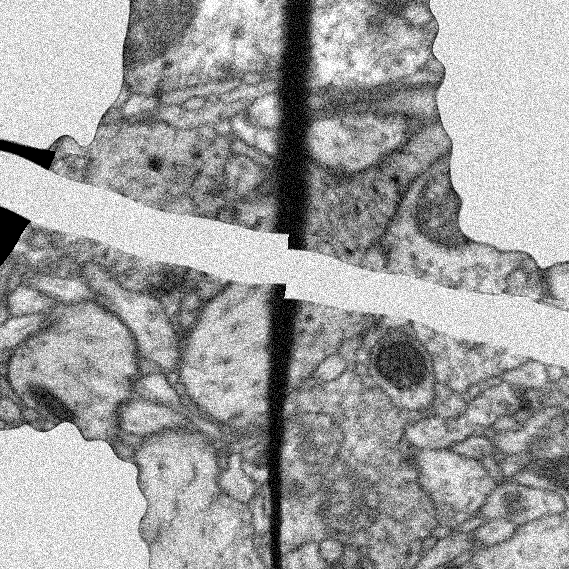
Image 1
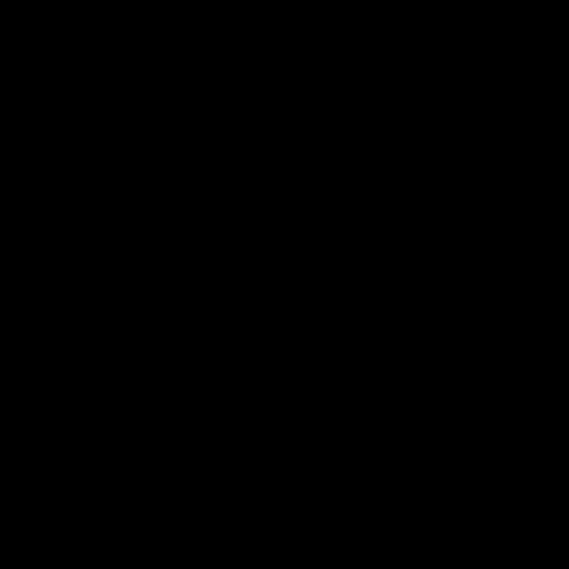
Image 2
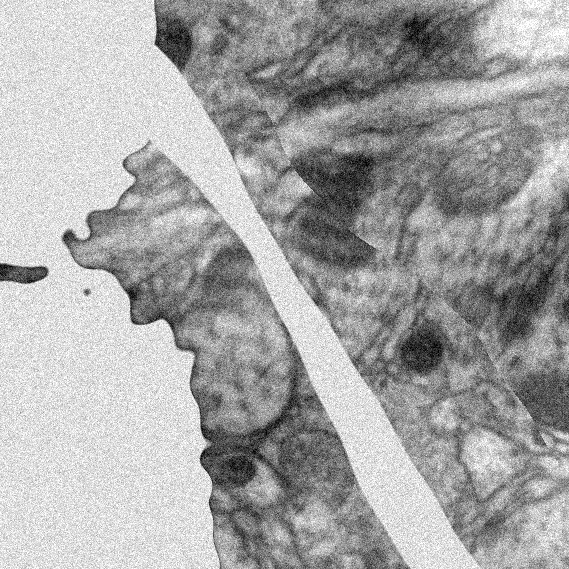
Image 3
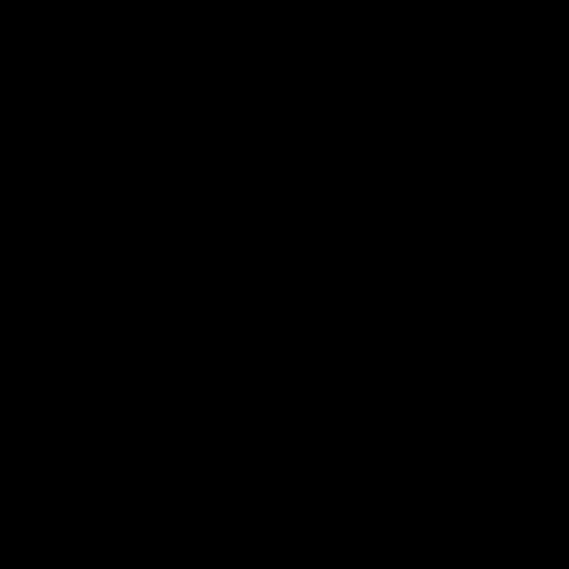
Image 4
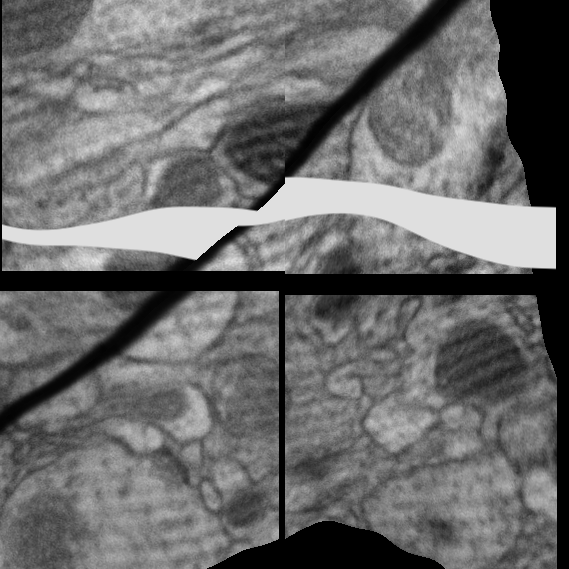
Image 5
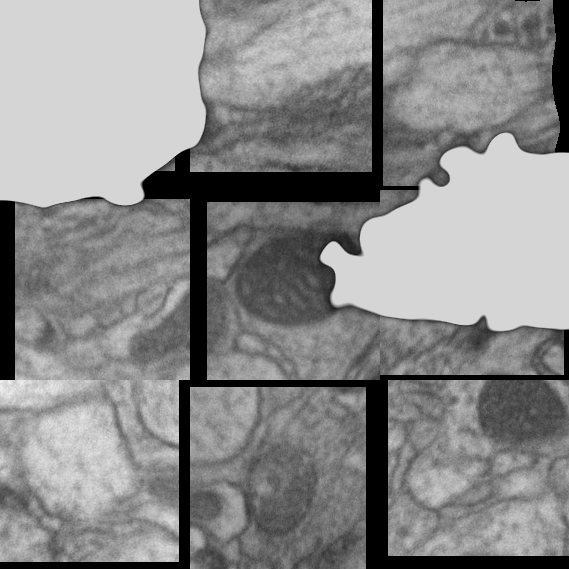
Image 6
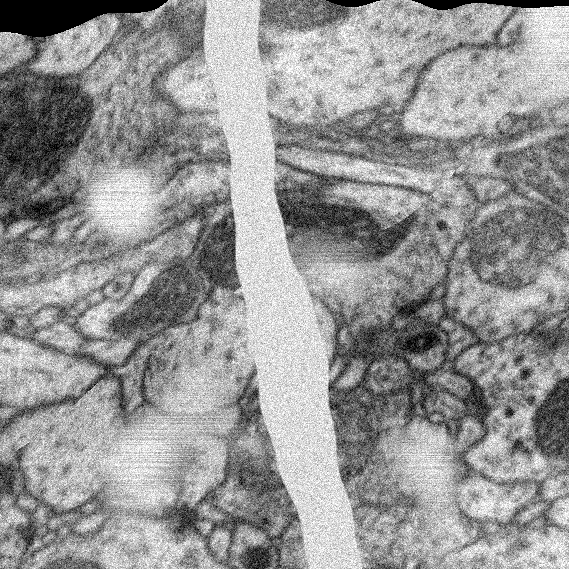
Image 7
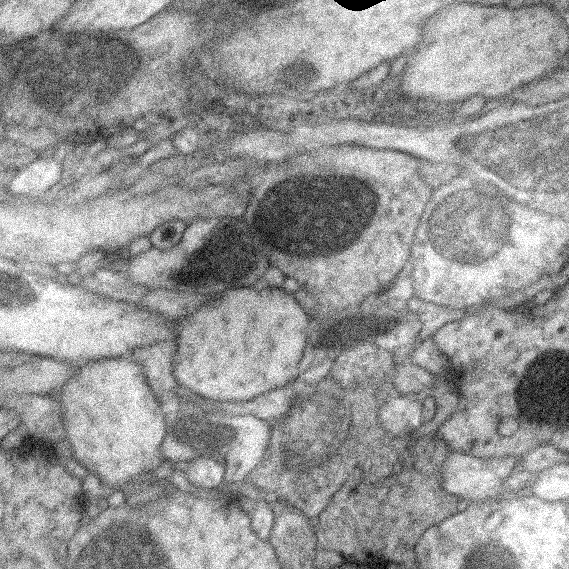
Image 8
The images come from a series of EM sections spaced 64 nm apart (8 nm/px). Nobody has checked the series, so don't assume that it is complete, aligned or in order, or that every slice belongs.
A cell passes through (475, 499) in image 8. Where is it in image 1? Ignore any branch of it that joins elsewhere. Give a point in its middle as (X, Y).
(458, 481)

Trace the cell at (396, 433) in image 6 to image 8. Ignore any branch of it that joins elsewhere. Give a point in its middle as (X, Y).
(401, 416)

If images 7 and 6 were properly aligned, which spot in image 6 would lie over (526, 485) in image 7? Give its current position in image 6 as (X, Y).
(479, 465)

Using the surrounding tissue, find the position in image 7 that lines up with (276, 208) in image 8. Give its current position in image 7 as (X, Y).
(222, 242)

